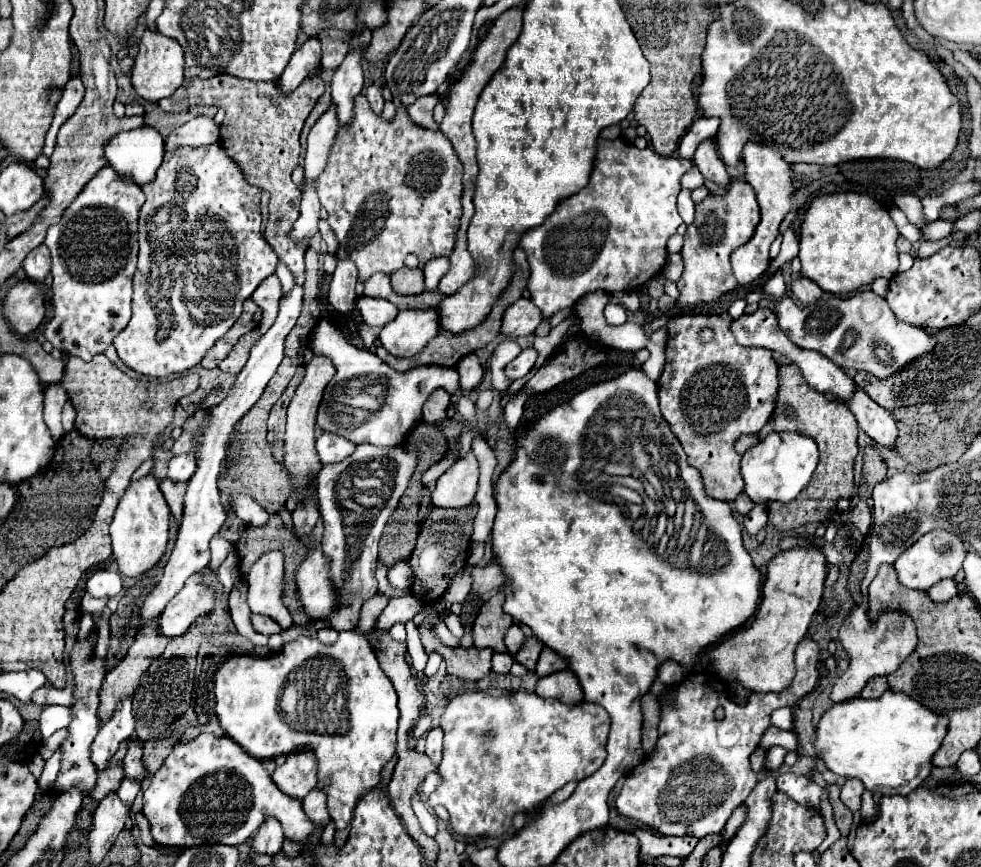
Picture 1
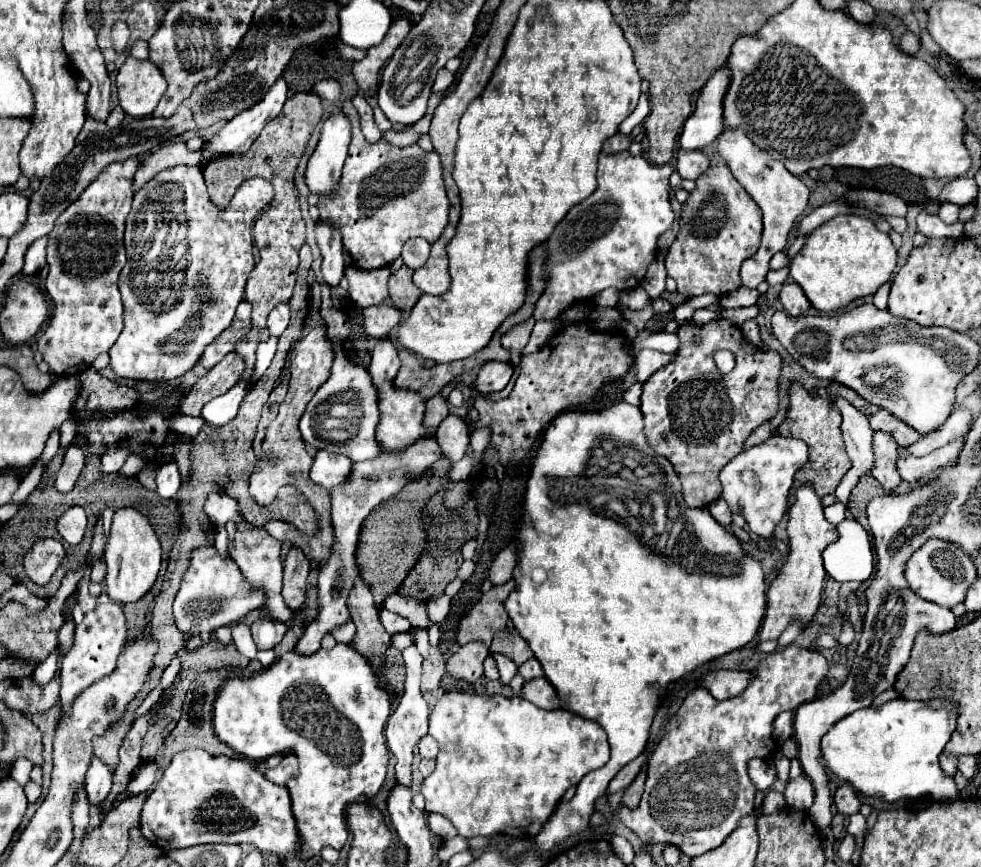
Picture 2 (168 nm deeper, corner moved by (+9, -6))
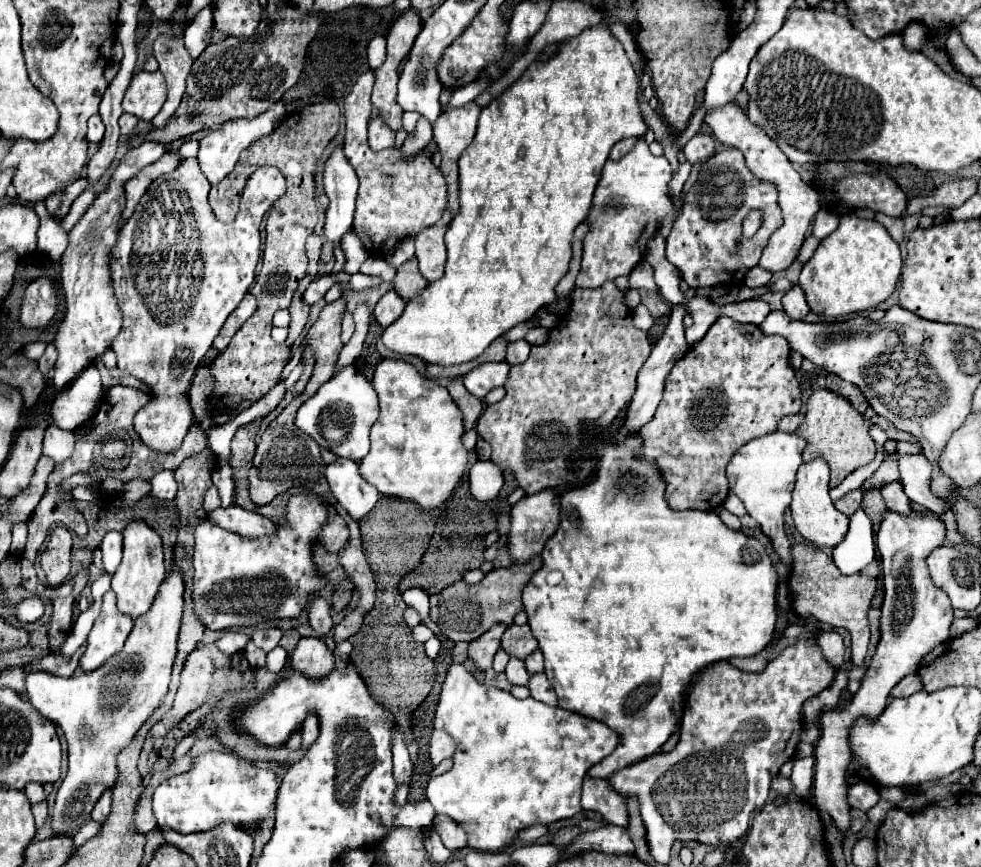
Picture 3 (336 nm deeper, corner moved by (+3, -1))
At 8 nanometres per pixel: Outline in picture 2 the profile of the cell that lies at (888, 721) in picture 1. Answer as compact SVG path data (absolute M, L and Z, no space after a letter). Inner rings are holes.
M896 698L880 708L864 708L842 718L824 734L822 754L832 774L848 780L862 796L896 802L900 798L916 798L930 794L934 800L956 800L954 786L938 786L938 782L954 782L938 764L938 756L956 730L958 704L950 700L904 700Z

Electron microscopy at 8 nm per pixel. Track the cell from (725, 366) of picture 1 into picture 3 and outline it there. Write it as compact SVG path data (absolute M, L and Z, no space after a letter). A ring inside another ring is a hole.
M718 317L718 321L708 329L708 333L702 337L702 341L694 343L688 349L688 353L672 367L670 375L664 381L664 397L662 397L662 401L658 405L658 411L652 417L652 421L642 427L642 439L644 439L644 451L642 451L642 455L646 459L656 461L658 467L660 467L660 471L664 473L664 479L668 483L668 489L666 489L668 505L672 509L676 509L676 511L680 511L680 509L716 509L718 505L722 505L726 501L726 495L728 495L728 479L724 475L724 467L730 461L730 457L742 445L746 445L748 441L752 441L756 437L762 437L762 435L768 435L770 431L776 431L776 423L778 423L780 417L798 413L800 411L800 405L802 405L802 399L800 397L802 395L800 395L800 385L798 385L798 379L796 379L796 371L790 365L790 345L788 345L788 341L784 337L780 337L780 335L768 337L768 335L764 335L760 331L758 325L738 323L738 321L732 321L728 317Z

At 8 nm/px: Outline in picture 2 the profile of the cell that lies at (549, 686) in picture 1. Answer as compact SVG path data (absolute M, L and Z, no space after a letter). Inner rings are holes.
M546 678L528 680L522 688L522 698L526 698L528 702L532 702L544 710L556 710L558 708L556 690L552 688L552 684Z

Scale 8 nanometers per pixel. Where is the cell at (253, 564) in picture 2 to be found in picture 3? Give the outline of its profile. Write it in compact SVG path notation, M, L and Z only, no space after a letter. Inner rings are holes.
M230 505L230 507L220 507L212 513L208 513L208 519L230 531L230 533L238 533L242 537L262 537L262 535L274 535L276 533L276 525L260 515L260 513L252 513L252 511L246 511L238 505Z

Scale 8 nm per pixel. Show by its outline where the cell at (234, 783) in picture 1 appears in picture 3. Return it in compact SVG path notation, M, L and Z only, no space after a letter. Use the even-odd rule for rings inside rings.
M206 751L194 757L194 765L190 771L170 777L160 787L156 787L152 795L152 809L154 809L154 817L160 829L168 827L168 829L188 835L188 833L214 829L214 825L222 825L222 823L232 823L236 827L246 827L252 823L262 825L268 817L276 813L276 799L278 799L278 777L272 769L256 767L254 763L238 759L236 755L230 755L230 753Z

